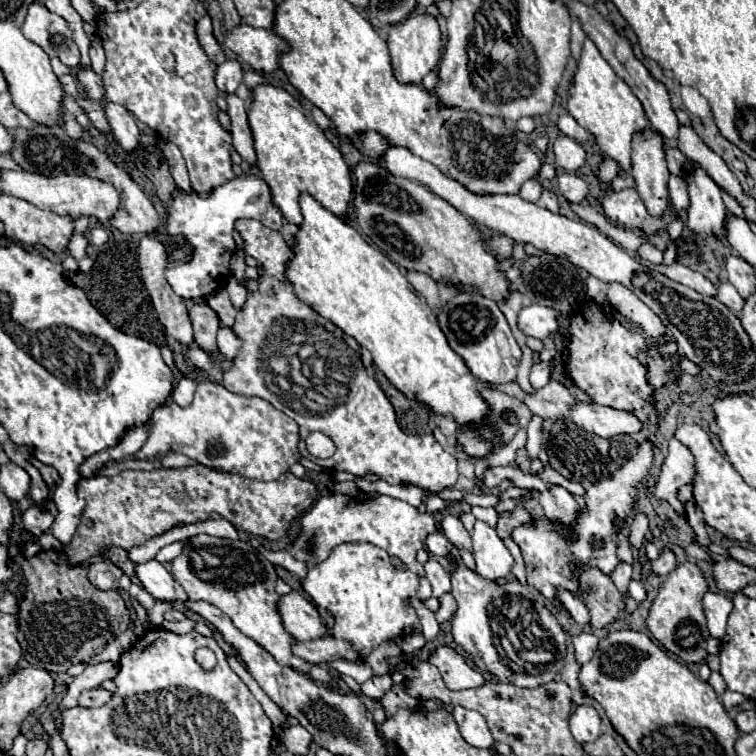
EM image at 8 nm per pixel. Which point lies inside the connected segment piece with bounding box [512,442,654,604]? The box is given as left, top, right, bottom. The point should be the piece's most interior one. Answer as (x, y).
(552, 556)

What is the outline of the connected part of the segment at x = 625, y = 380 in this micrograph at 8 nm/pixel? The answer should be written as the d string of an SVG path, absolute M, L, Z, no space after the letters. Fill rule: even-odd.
M594 304L576 312L570 322L568 340L568 374L574 384L590 396L592 404L602 404L618 410L640 410L648 404L652 388L646 382L646 366L638 360L638 352L648 348L642 334L632 334L618 320L606 318L606 314Z

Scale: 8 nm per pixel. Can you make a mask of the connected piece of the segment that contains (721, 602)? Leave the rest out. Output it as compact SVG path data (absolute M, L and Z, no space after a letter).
M708 592L704 596L704 612L708 620L708 630L712 638L722 638L726 634L726 620L732 610L732 598L726 594Z

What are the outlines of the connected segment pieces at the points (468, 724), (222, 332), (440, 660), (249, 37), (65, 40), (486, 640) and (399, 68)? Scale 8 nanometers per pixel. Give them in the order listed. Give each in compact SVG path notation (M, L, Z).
M454 706L452 714L454 714L454 720L458 722L462 738L468 744L472 744L476 748L490 748L494 744L494 738L492 738L490 730L486 726L486 720L480 712L466 710L462 706Z
M220 328L218 330L218 348L220 348L220 354L224 358L232 360L238 354L240 346L242 346L242 340L234 334L232 328Z
M438 646L430 658L428 658L442 674L444 684L450 690L460 690L460 688L476 688L484 684L484 678L478 670L474 670L462 654L458 654L450 646Z
M240 24L228 32L226 46L256 72L264 74L276 72L280 68L280 56L290 50L288 42L284 42L284 38L280 38L274 30L252 28L248 24Z
M34 2L28 8L22 32L28 40L38 44L50 58L58 56L70 68L80 64L80 52L72 40L72 30L68 28L66 20L58 14L52 14L44 4Z
M464 564L458 566L458 570L452 574L452 594L458 602L458 610L452 618L452 634L454 634L454 640L456 644L460 644L466 652L471 655L474 662L480 662L480 666L485 670L488 670L492 676L496 676L498 682L510 682L510 684L516 684L516 686L530 686L528 680L530 676L522 676L522 674L516 674L512 668L508 668L498 650L494 648L494 642L492 642L492 632L490 632L490 618L488 618L488 604L502 596L504 594L504 588L500 586L494 586L486 580L482 580L478 574L474 574L472 570L468 570Z
M416 6L402 24L390 26L388 48L390 48L390 58L392 58L392 68L396 78L402 84L422 82L422 78L438 66L442 56L442 32L436 18L426 14L424 6Z

